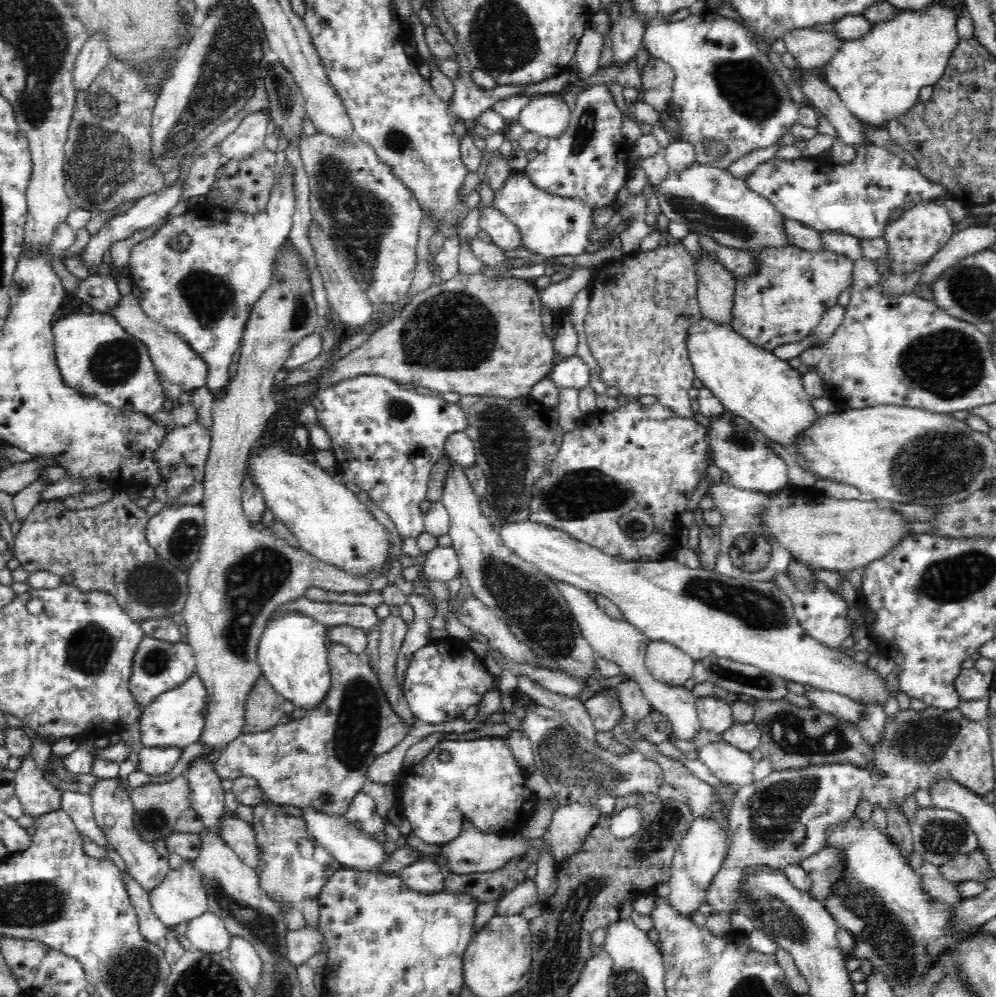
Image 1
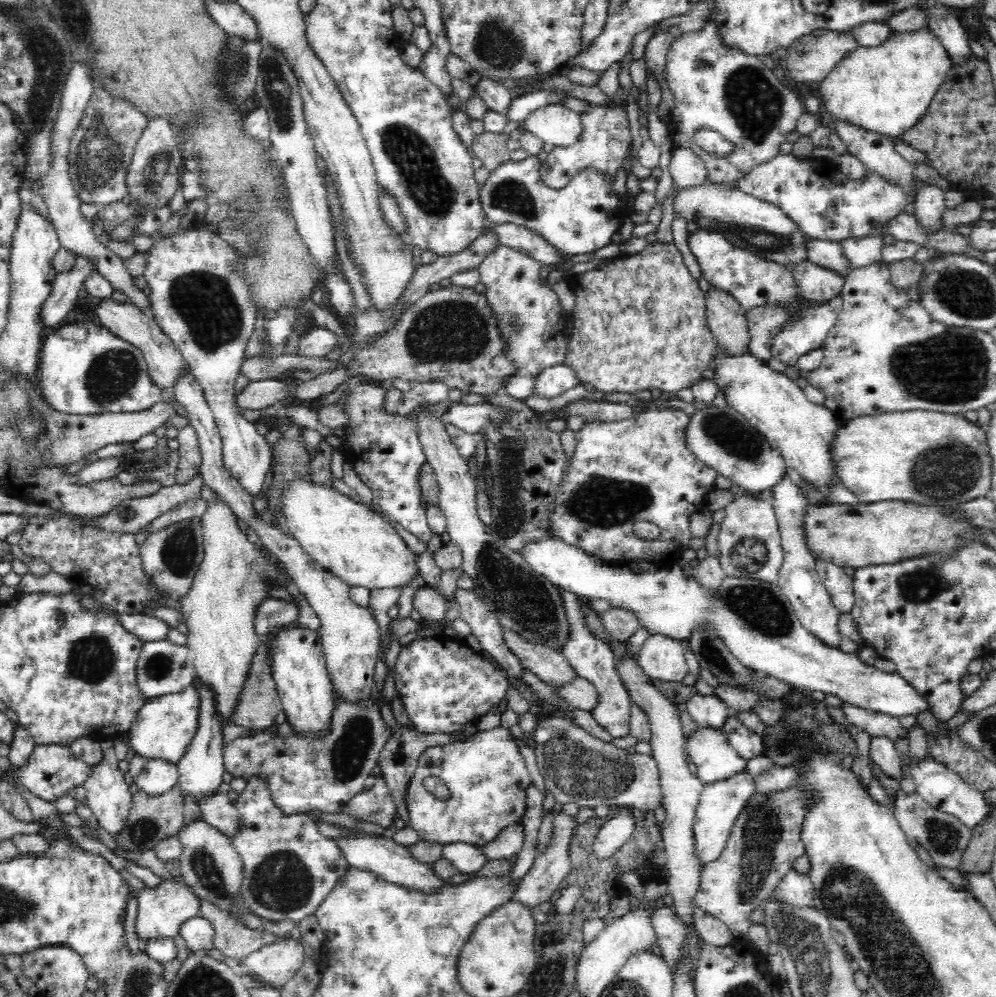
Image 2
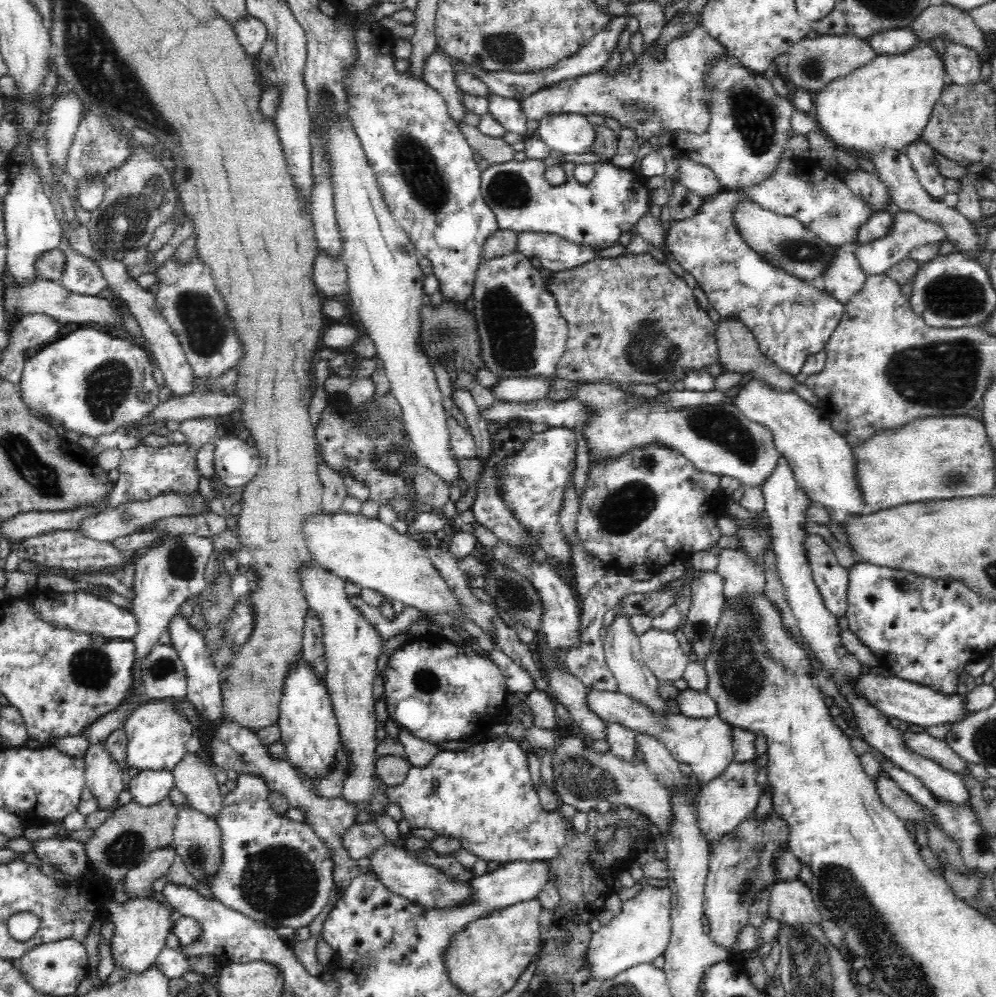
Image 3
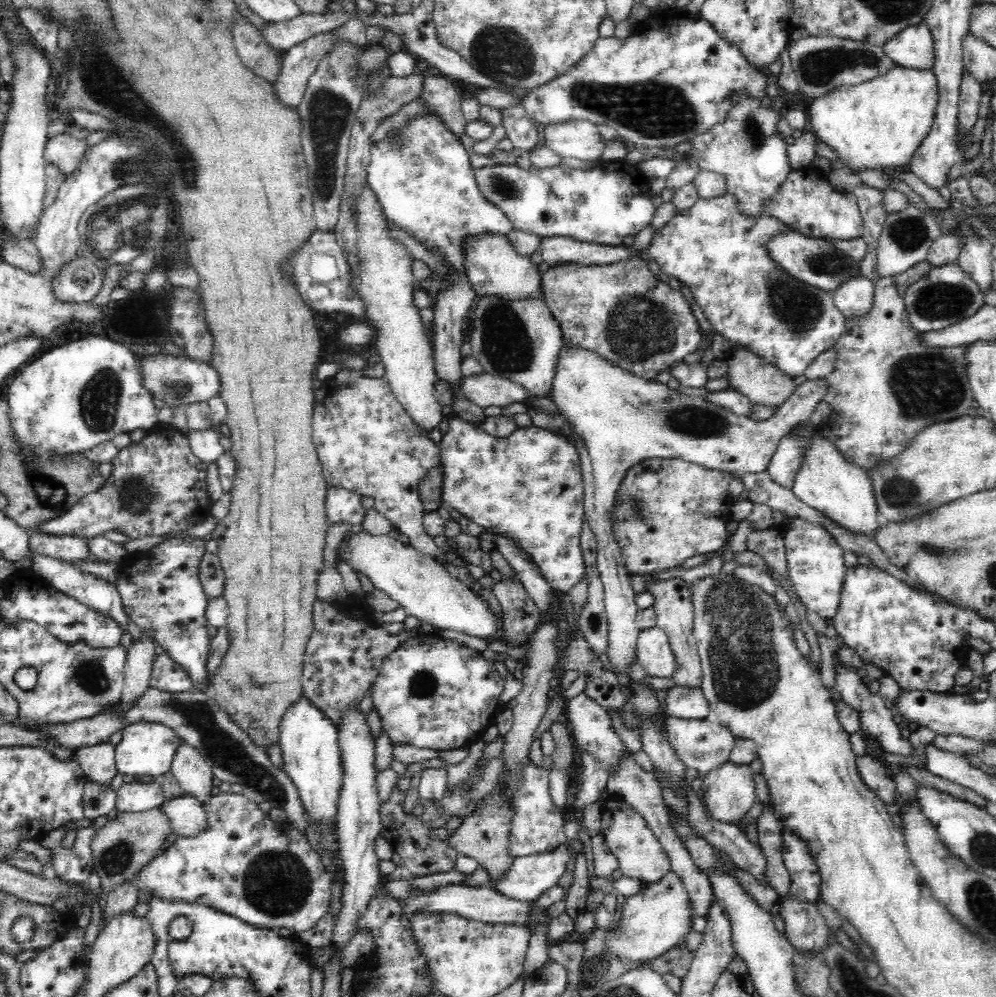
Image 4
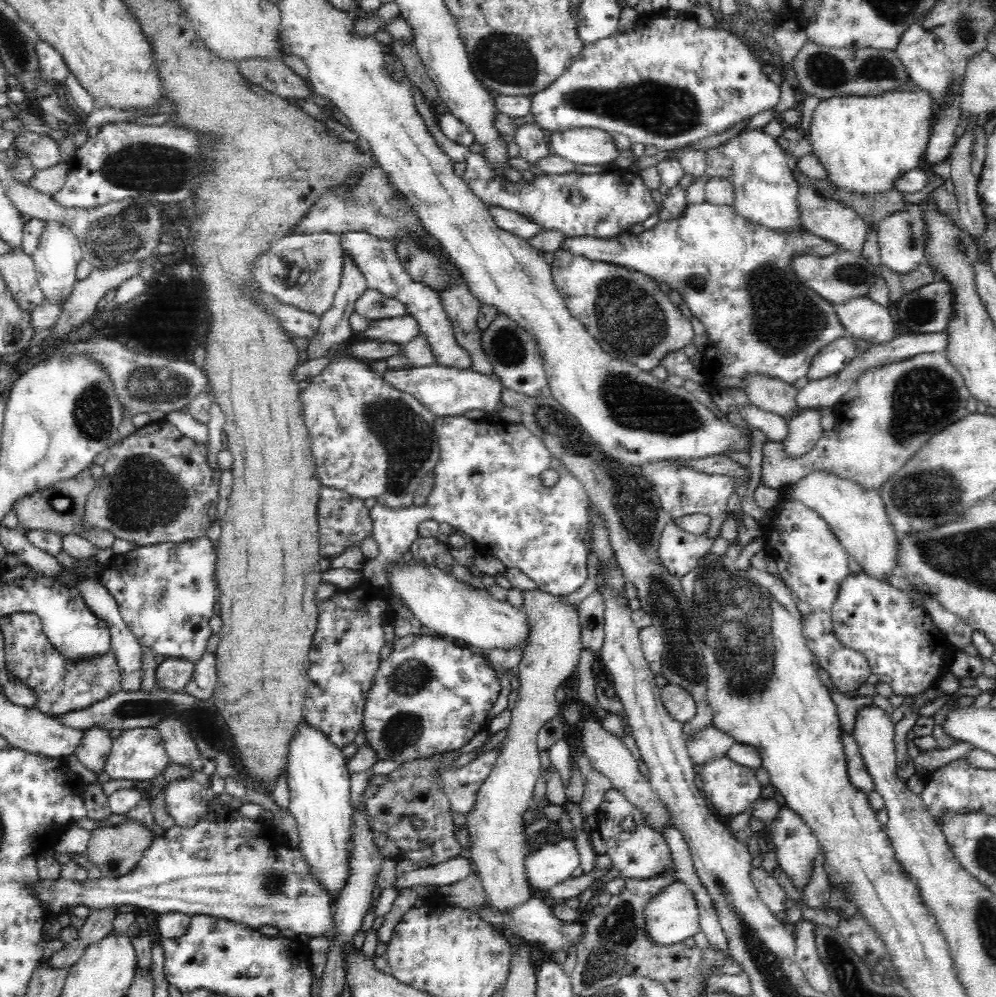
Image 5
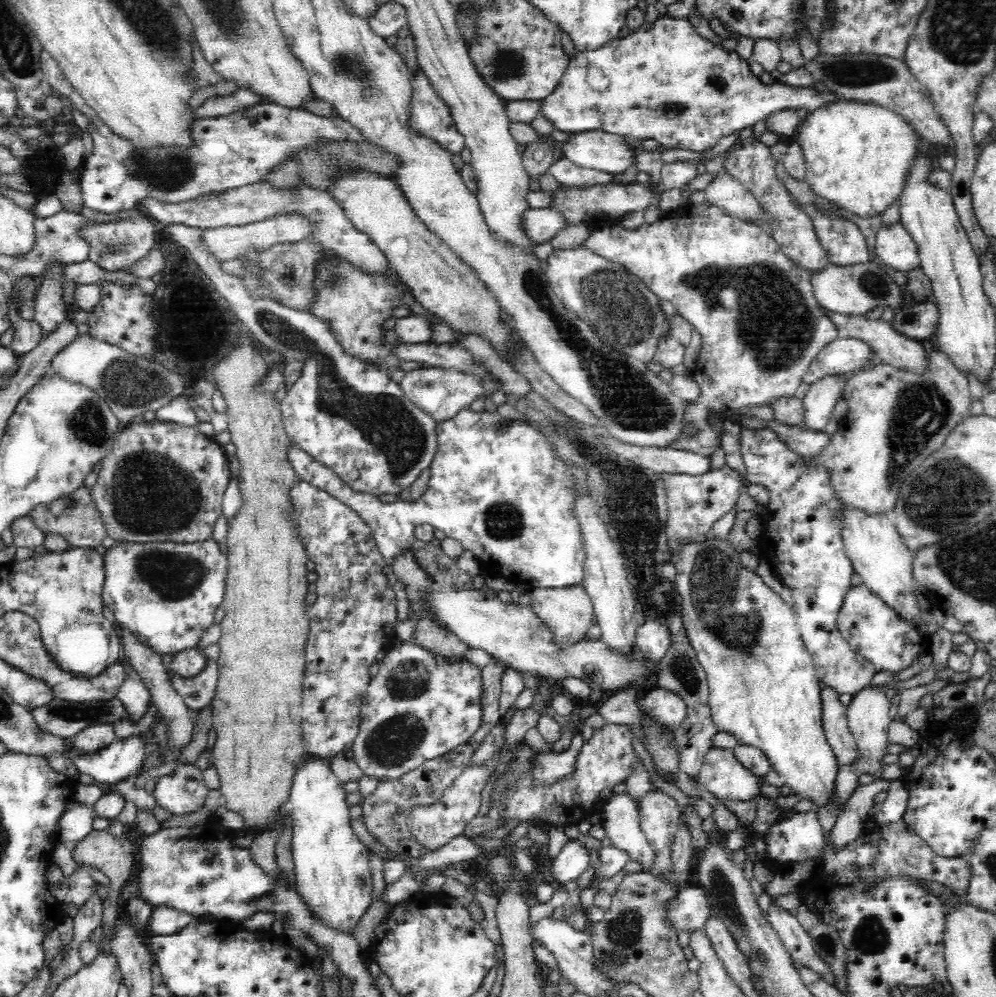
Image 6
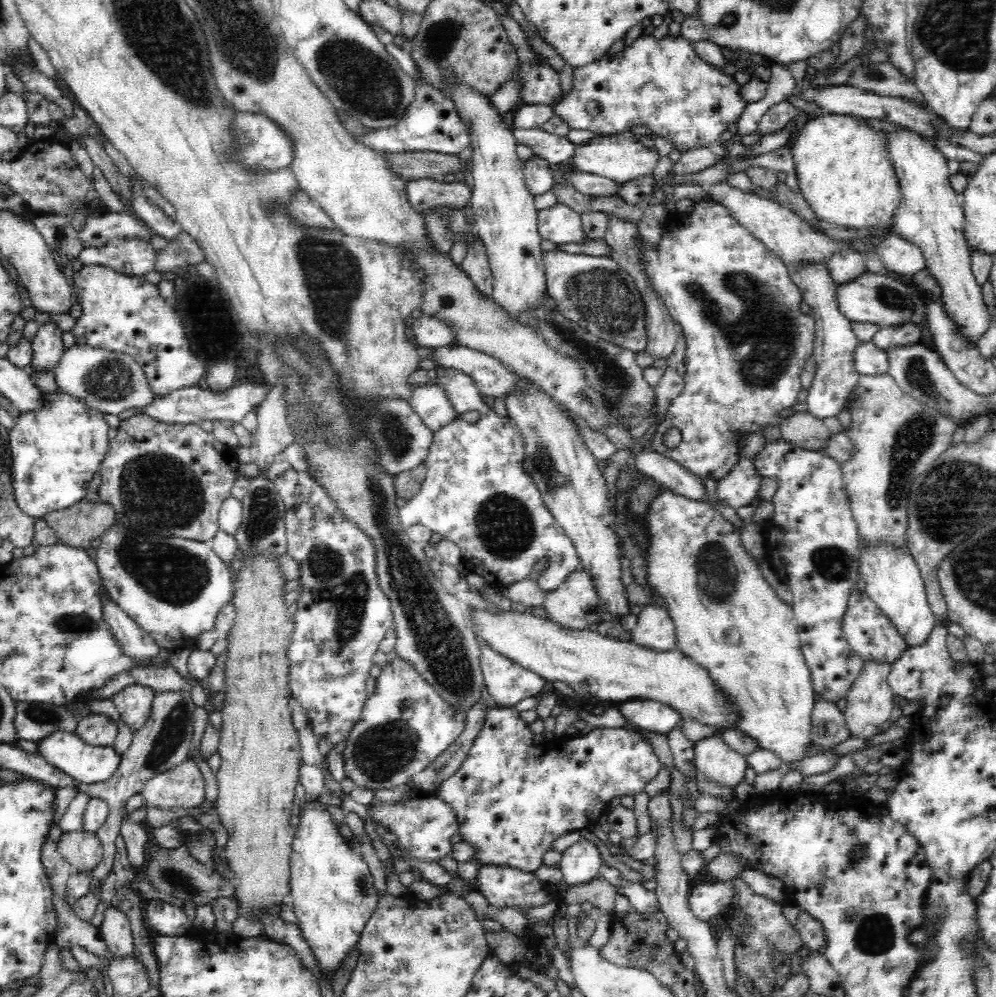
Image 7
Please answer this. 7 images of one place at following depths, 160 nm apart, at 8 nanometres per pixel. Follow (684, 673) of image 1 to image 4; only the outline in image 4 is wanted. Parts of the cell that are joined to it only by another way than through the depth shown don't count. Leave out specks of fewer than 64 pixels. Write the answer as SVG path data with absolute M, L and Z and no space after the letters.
M654 625L640 631L636 640L636 656L650 677L670 678L674 674L676 659L662 627Z

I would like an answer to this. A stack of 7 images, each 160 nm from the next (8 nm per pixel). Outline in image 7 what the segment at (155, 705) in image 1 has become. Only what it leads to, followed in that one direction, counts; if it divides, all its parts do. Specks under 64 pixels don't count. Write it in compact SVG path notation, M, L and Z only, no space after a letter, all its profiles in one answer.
M56 730L56 732L48 734L46 739L40 740L40 743L36 744L38 748L36 754L44 758L44 761L51 766L71 777L76 781L76 784L90 785L105 782L113 776L121 762L121 756L114 751L114 748L111 748L111 746L88 745L76 732Z

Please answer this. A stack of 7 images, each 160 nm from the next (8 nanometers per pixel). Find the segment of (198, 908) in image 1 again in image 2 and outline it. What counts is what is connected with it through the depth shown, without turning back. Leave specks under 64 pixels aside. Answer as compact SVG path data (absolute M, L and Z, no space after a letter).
M175 880L163 881L158 887L148 888L136 896L137 912L134 922L135 933L138 940L145 942L170 937L175 938L179 934L180 926L188 918L198 914L198 897L194 895L192 889L186 884Z

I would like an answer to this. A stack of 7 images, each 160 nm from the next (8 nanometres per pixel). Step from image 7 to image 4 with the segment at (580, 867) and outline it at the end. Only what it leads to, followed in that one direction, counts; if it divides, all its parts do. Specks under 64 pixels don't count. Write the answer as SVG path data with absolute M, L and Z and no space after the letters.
M564 841L561 846L552 852L534 853L529 856L515 857L514 862L509 866L508 874L490 888L495 892L503 894L513 900L524 902L535 901L541 894L546 893L550 888L558 885L558 880L566 873L567 866L574 857L574 848L571 841Z

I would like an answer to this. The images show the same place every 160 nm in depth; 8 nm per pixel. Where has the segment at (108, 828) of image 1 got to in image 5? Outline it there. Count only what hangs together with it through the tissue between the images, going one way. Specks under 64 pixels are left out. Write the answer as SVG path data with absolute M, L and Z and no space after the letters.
M96 728L82 731L81 746L75 751L80 764L93 773L102 772L109 758L113 739L108 730Z

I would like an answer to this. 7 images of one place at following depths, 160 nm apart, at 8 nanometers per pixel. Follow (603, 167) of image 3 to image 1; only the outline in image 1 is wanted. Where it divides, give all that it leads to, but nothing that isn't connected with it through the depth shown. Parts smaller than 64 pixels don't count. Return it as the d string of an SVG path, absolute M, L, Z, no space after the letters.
M511 170L504 184L498 190L494 190L490 205L515 225L521 234L523 246L534 254L540 254L543 258L575 257L586 253L586 248L592 244L589 239L590 232L597 229L593 219L596 208L591 208L579 198L556 196L534 186L525 170Z

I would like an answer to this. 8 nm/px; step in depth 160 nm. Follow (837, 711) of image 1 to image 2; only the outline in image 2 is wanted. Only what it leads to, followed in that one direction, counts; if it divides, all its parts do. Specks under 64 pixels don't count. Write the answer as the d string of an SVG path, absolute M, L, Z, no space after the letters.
M850 703L843 704L843 712L846 720L854 726L858 726L860 730L868 732L872 738L888 738L892 743L896 743L899 739L908 739L908 728L902 727L898 718L889 714L882 714L852 706Z

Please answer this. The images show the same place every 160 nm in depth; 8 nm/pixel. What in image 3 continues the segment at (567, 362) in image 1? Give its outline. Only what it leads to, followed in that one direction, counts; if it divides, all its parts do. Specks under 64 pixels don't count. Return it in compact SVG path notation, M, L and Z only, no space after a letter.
M524 377L521 379L501 378L492 388L488 388L496 402L520 404L545 399L550 384L540 377Z

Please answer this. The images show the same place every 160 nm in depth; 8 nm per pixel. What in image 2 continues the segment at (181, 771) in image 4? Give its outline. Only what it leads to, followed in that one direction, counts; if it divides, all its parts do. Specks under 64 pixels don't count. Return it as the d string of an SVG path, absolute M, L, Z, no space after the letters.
M216 790L214 794L196 798L196 802L202 820L226 836L230 837L236 832L239 826L239 815L225 793Z

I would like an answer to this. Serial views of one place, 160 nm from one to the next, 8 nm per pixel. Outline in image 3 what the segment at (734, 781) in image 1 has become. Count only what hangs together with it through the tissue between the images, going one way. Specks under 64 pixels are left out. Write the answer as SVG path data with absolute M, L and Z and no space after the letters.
M592 691L587 694L587 703L592 712L608 723L624 725L633 733L644 733L663 744L679 765L692 767L699 785L722 775L722 772L734 761L732 727L717 714L710 718L688 718L682 713L658 714L643 702L621 692Z

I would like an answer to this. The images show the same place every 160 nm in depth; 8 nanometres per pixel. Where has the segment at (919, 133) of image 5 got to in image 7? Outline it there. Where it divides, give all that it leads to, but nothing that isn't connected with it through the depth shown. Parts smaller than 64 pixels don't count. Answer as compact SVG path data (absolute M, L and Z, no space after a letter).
M824 114L798 128L791 149L798 192L820 222L854 230L890 226L901 194L886 155L884 132L874 131L856 116Z

